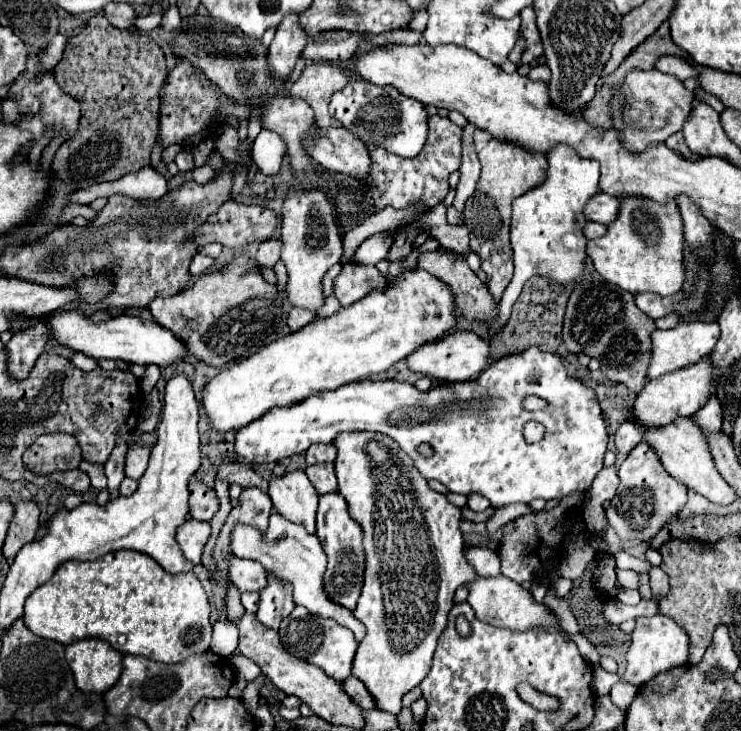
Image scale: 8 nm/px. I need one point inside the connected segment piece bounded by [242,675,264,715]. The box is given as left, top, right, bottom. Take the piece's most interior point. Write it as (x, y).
(251, 695)

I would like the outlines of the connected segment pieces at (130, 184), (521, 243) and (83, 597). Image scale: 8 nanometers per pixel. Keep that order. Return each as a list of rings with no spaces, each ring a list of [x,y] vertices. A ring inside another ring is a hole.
[[[144,167],[136,173],[124,175],[118,181],[100,183],[100,185],[94,185],[92,189],[74,191],[68,195],[68,203],[86,205],[98,197],[110,197],[116,193],[124,193],[134,199],[160,199],[164,193],[168,193],[168,183],[156,169]]]
[[[558,145],[556,149],[552,149],[546,157],[548,157],[548,179],[546,179],[546,183],[530,189],[528,193],[524,193],[522,197],[518,197],[512,203],[510,243],[512,243],[512,251],[514,251],[514,277],[512,277],[510,285],[506,287],[502,299],[500,299],[500,321],[496,321],[496,325],[490,327],[492,337],[498,335],[502,331],[502,327],[508,323],[512,305],[514,305],[516,297],[520,295],[526,279],[540,275],[540,277],[554,279],[556,283],[576,283],[582,277],[582,271],[584,271],[586,261],[588,261],[588,253],[586,253],[586,247],[584,247],[586,237],[582,235],[582,227],[588,223],[588,219],[584,215],[584,207],[596,193],[600,193],[600,189],[598,189],[600,163],[592,161],[592,159],[582,159],[580,155],[574,153],[574,149],[568,149],[564,145]]]
[[[126,549],[107,553],[96,561],[68,561],[64,567],[60,567],[60,571],[56,569],[54,577],[40,585],[26,599],[24,623],[32,633],[62,645],[70,645],[86,637],[98,637],[106,639],[122,655],[144,655],[162,663],[180,663],[192,653],[204,653],[208,651],[212,639],[210,603],[196,575],[192,571],[172,575],[164,571],[152,557]]]

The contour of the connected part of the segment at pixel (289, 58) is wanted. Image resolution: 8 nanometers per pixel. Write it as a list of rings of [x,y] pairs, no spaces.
[[[288,15],[276,29],[276,37],[268,51],[268,67],[270,77],[278,77],[280,81],[288,79],[296,59],[306,47],[306,37],[300,33],[300,25],[296,25],[298,15]]]

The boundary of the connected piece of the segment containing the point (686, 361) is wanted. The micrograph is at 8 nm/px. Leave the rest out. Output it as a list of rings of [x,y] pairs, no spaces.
[[[706,321],[680,323],[678,327],[666,331],[656,329],[656,333],[652,333],[652,365],[648,369],[648,377],[656,379],[664,373],[672,373],[676,369],[694,365],[696,361],[700,361],[700,357],[704,357],[714,349],[718,337],[720,337],[718,323],[706,323]]]

